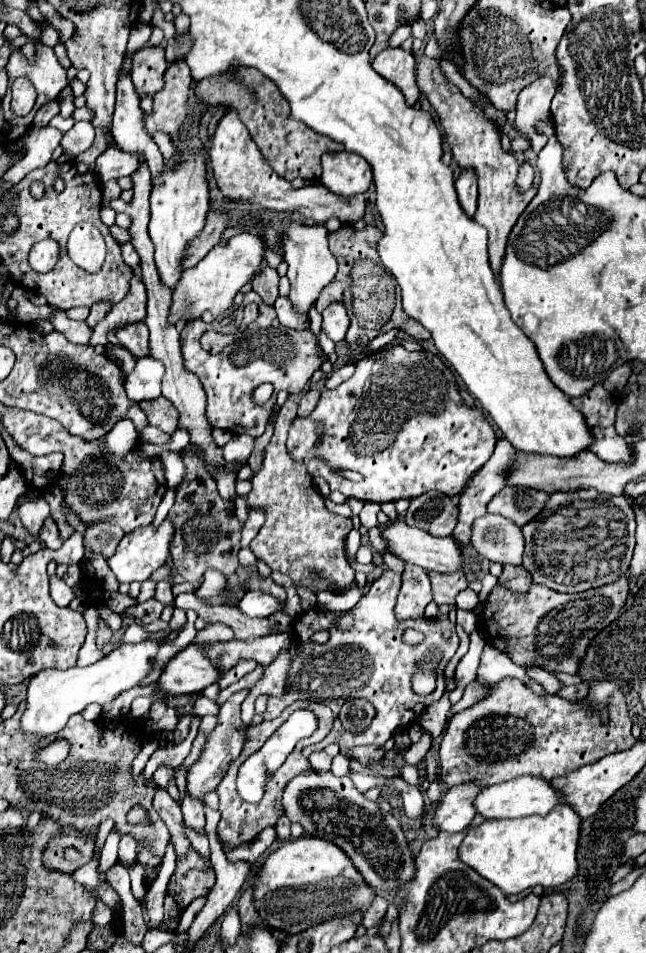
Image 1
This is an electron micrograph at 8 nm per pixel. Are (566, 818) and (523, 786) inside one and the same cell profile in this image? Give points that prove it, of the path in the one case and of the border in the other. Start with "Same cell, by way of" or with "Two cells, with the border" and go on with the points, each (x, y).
Two cells, with the border (487, 820), (517, 819), (529, 817), (530, 815), (546, 816), (554, 807), (567, 804)

